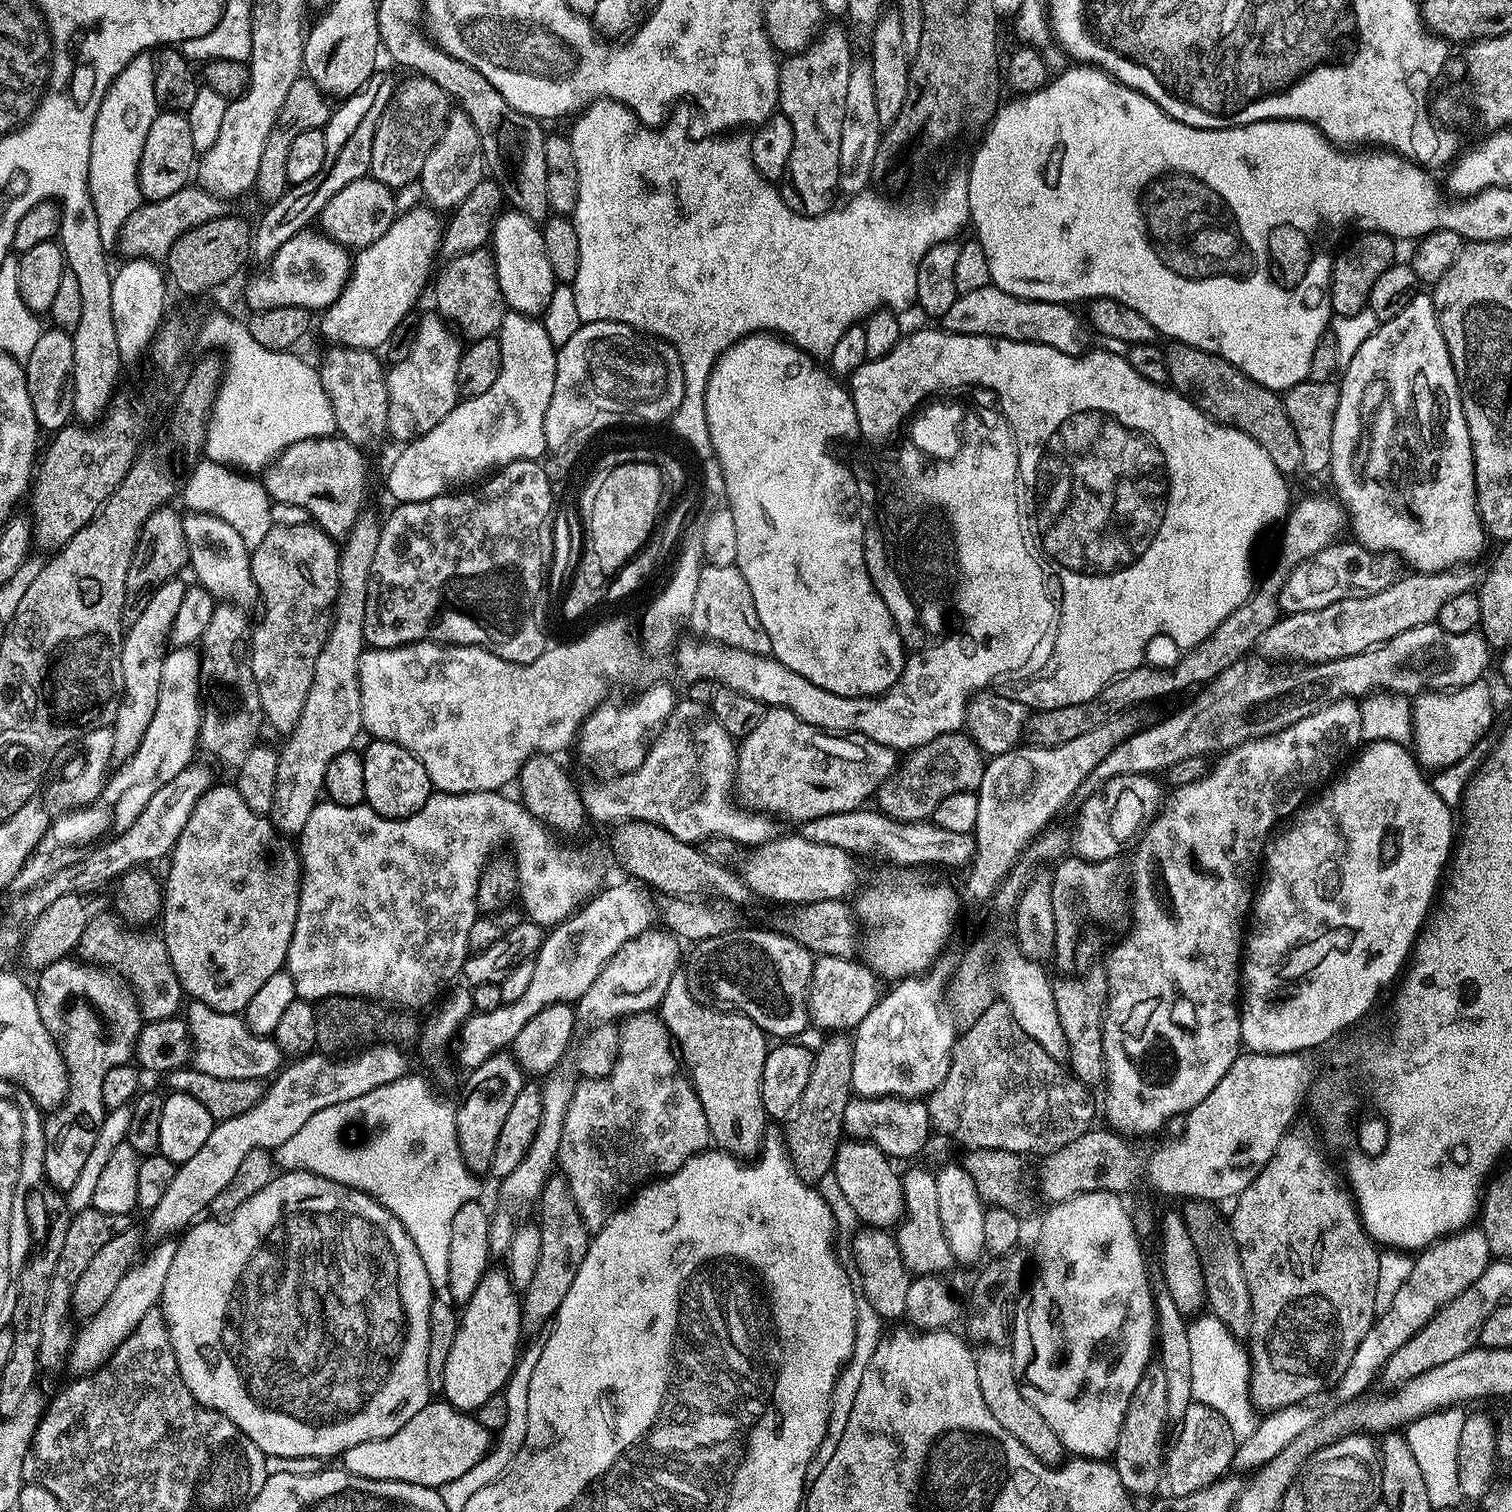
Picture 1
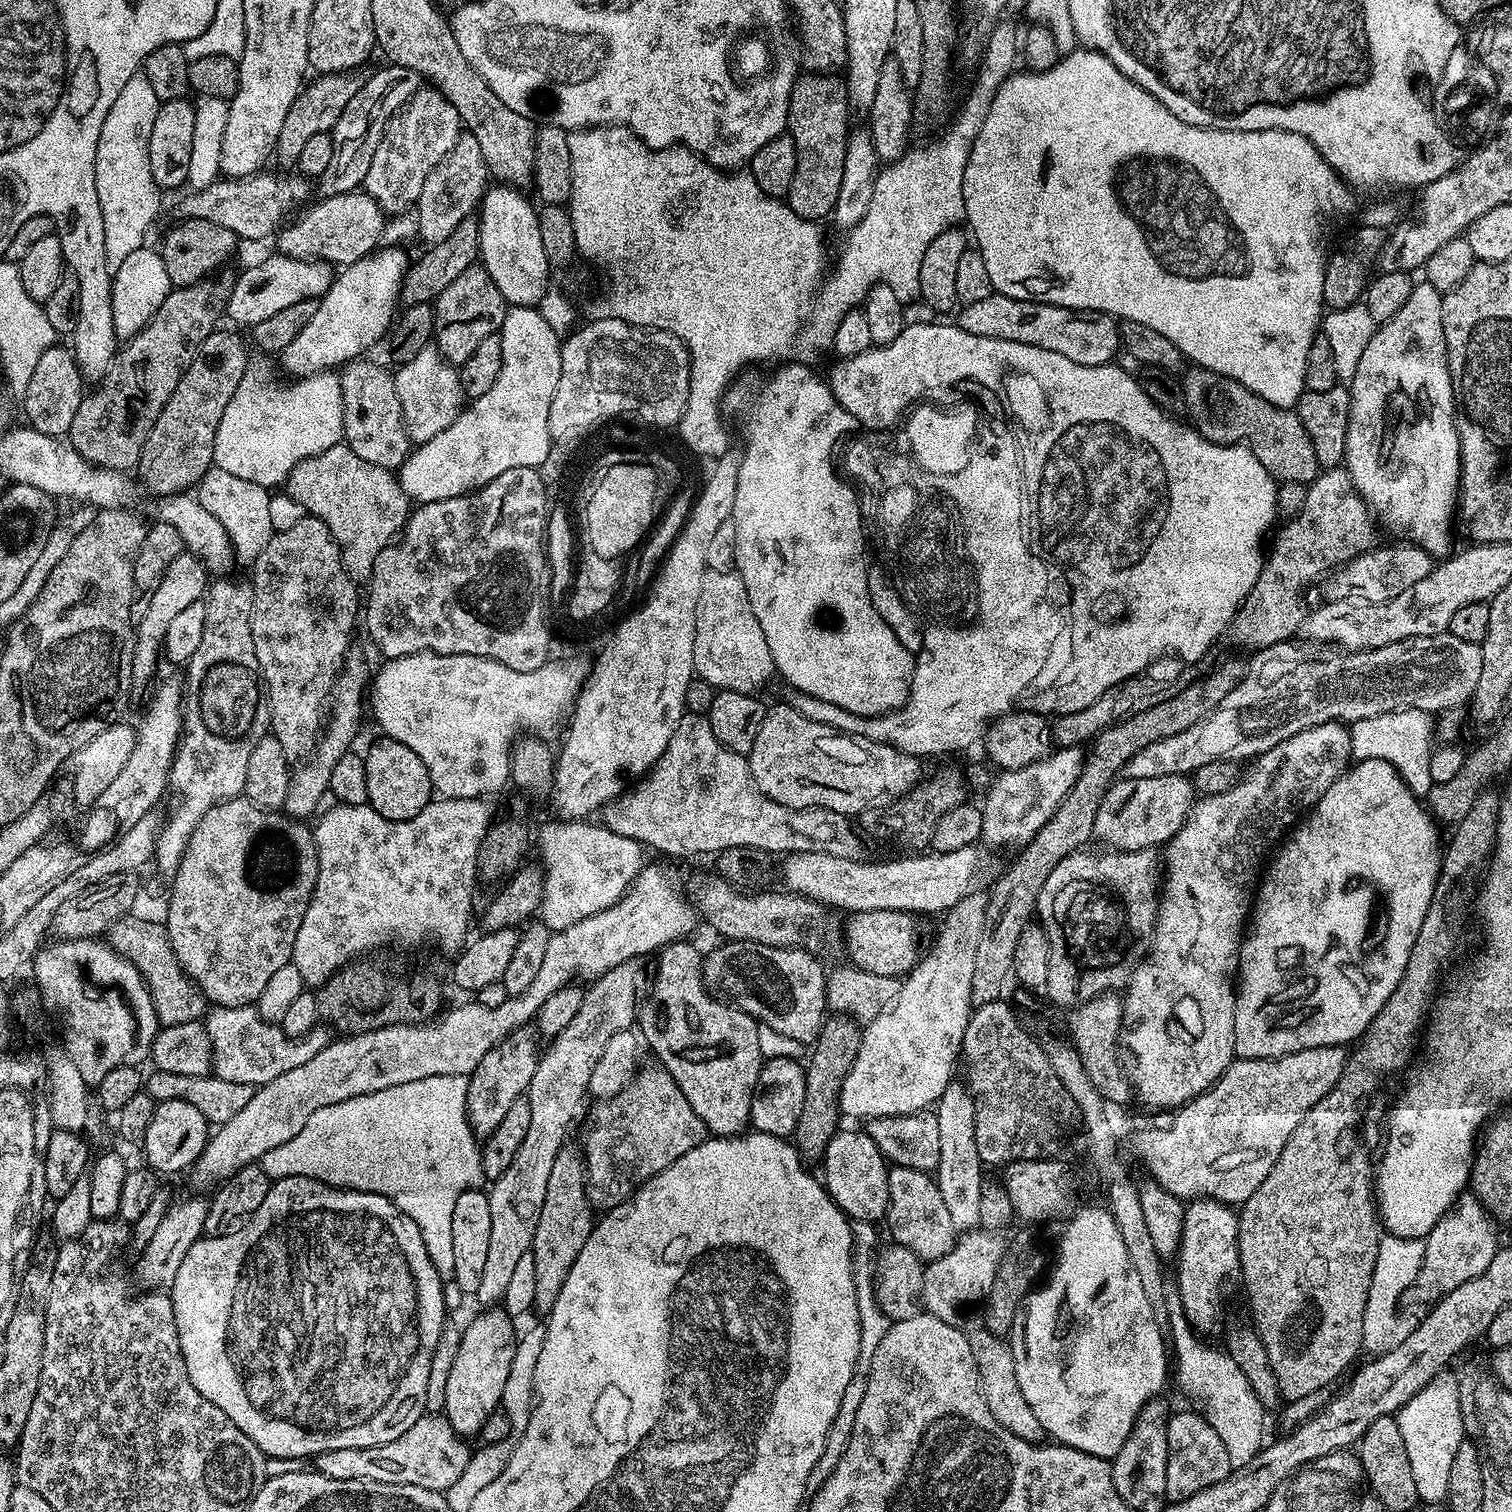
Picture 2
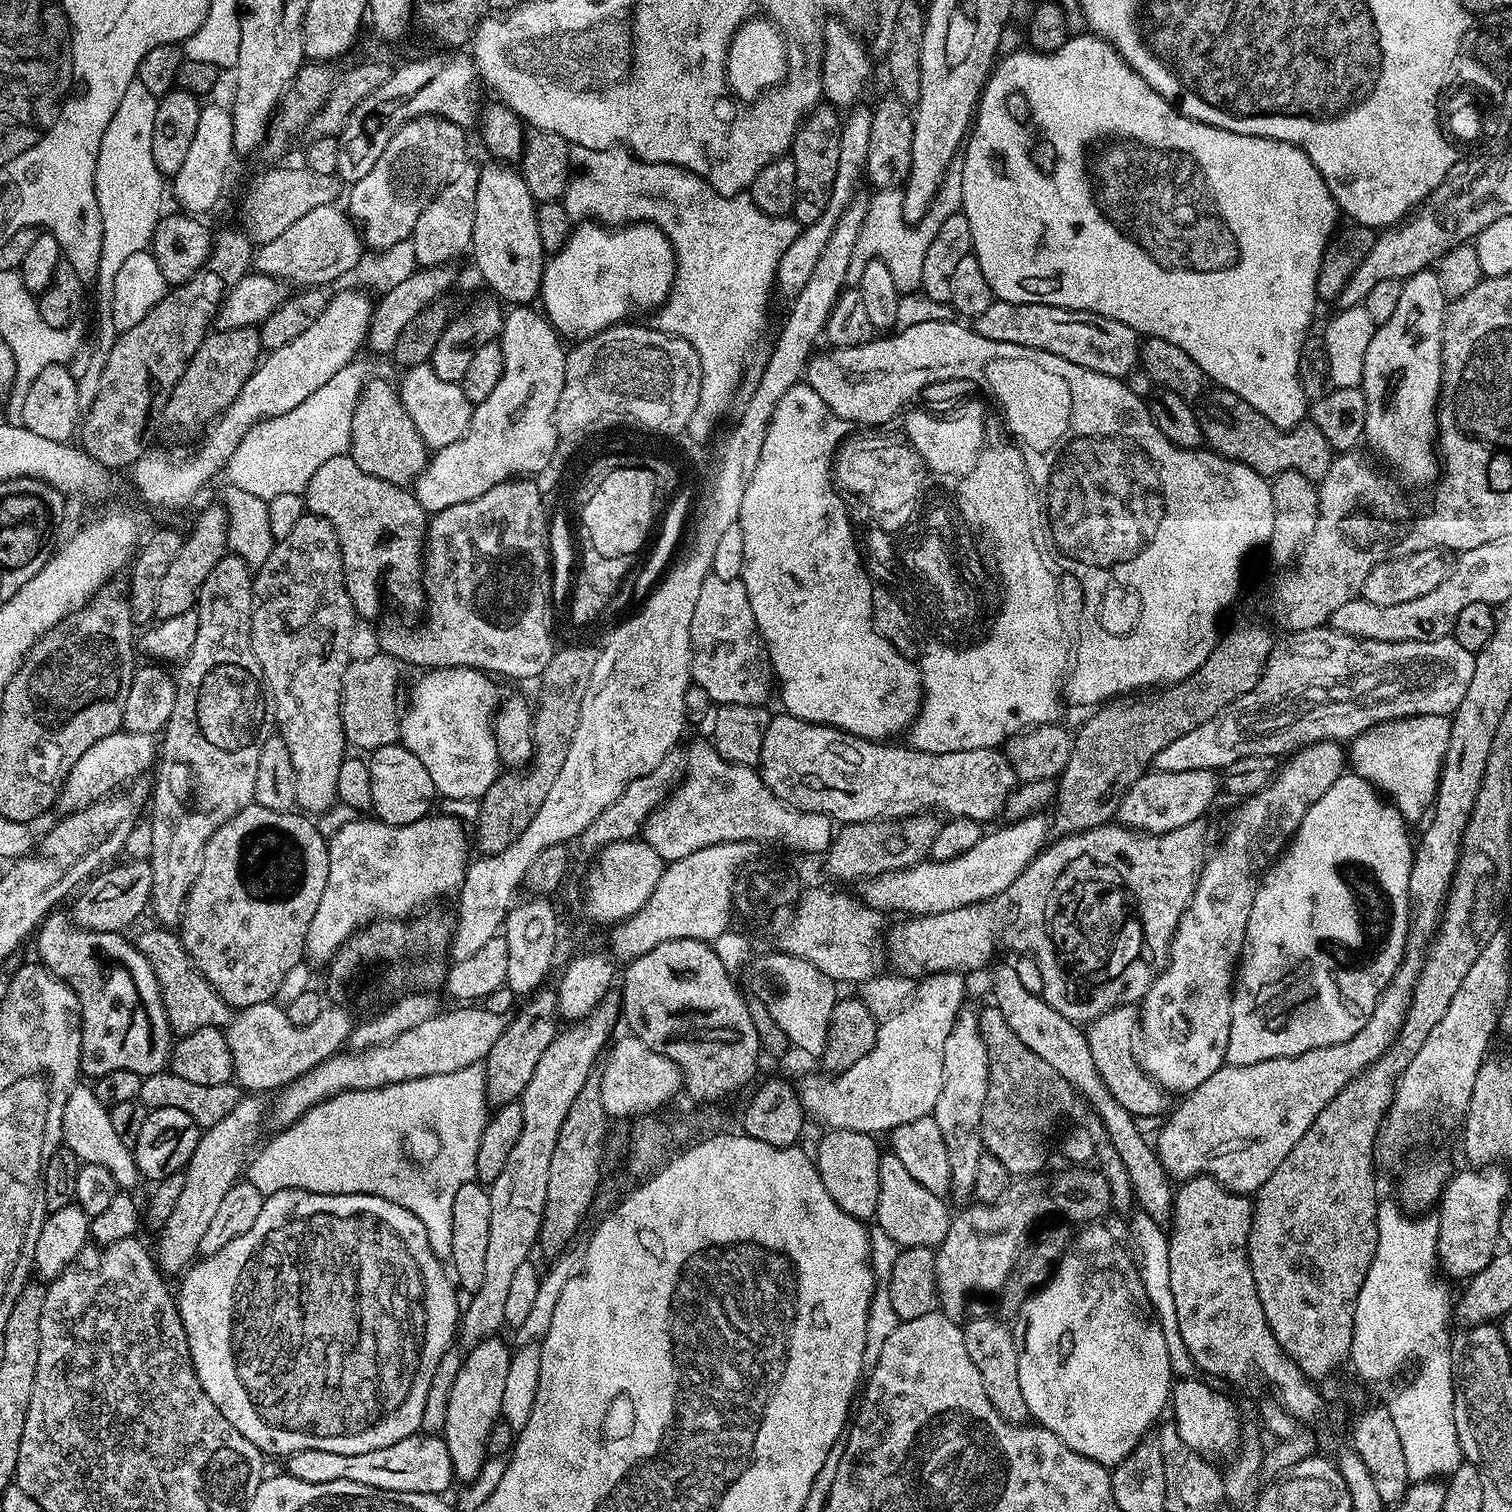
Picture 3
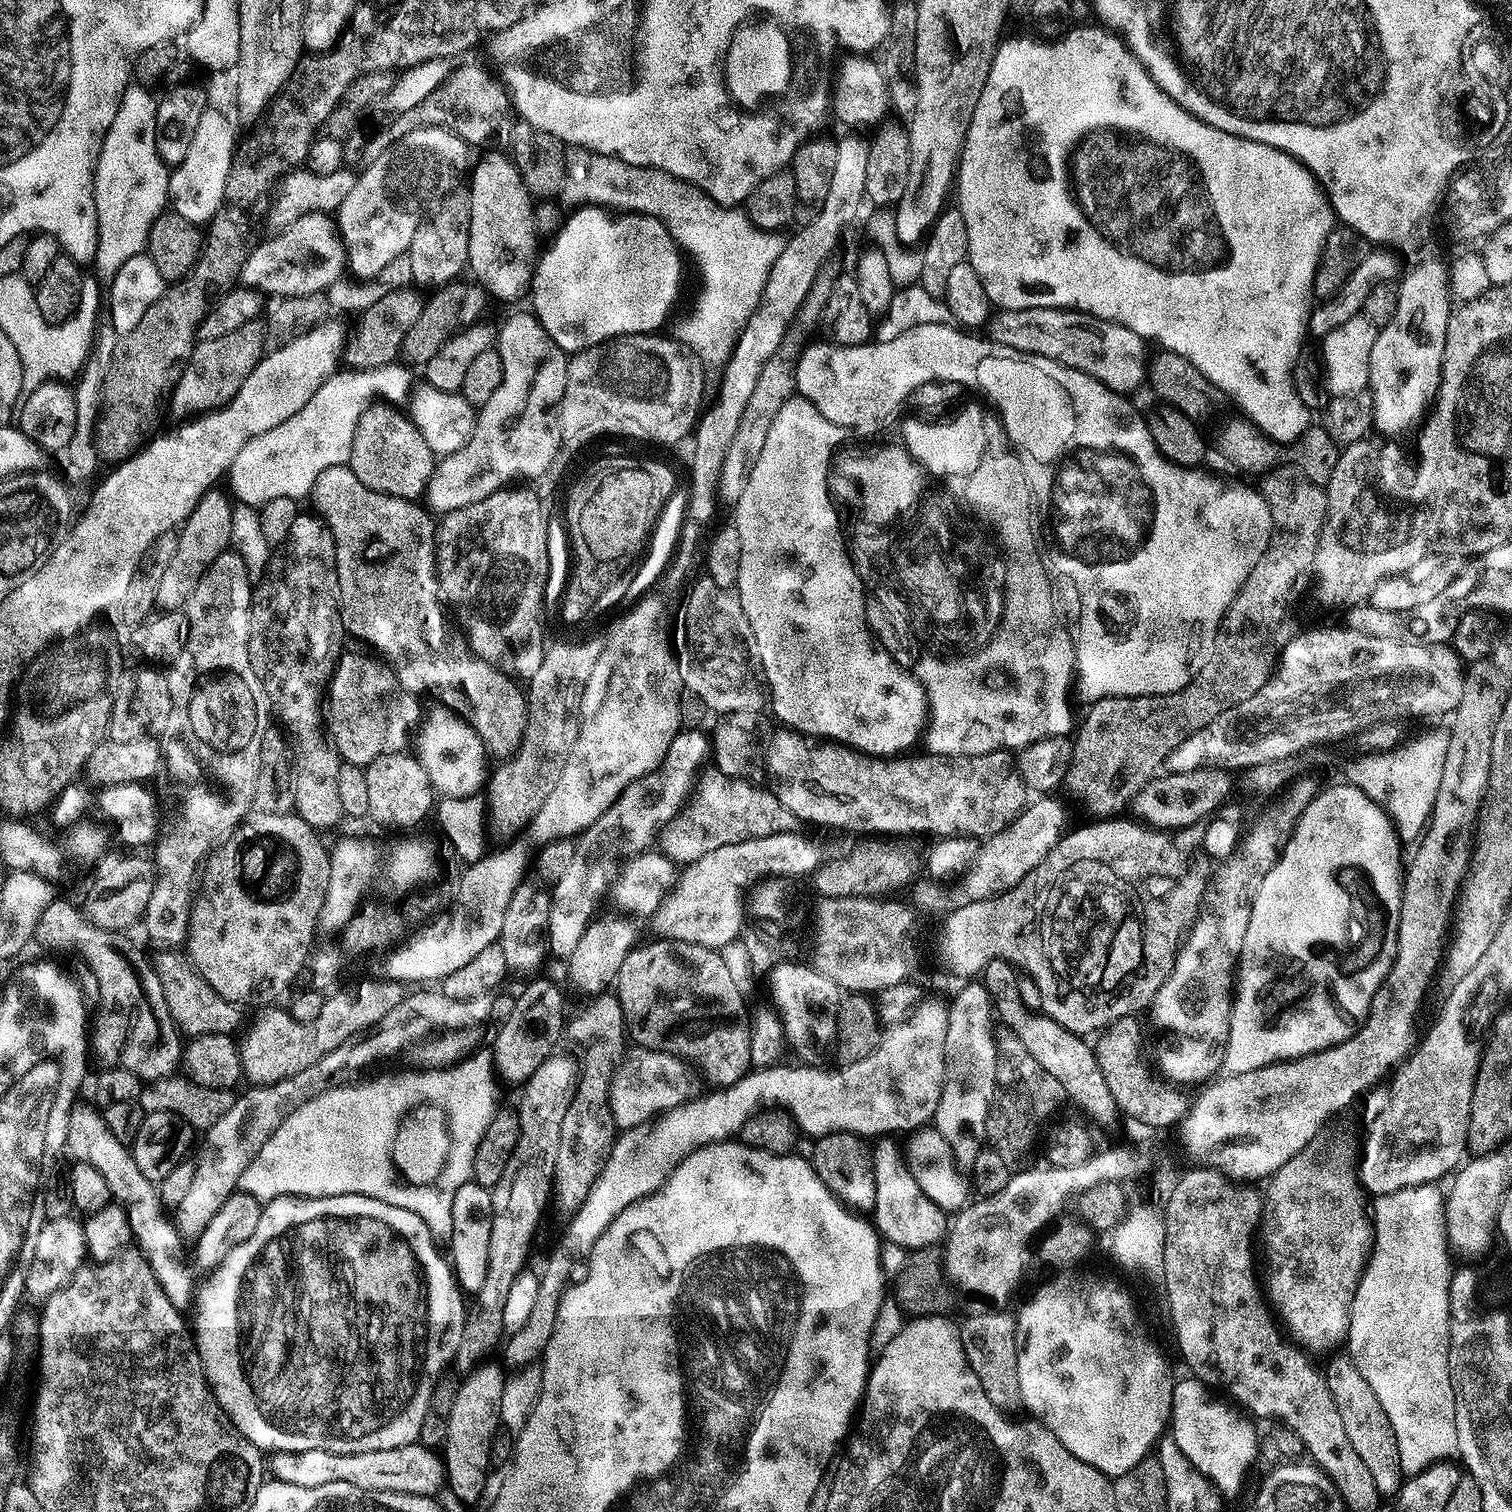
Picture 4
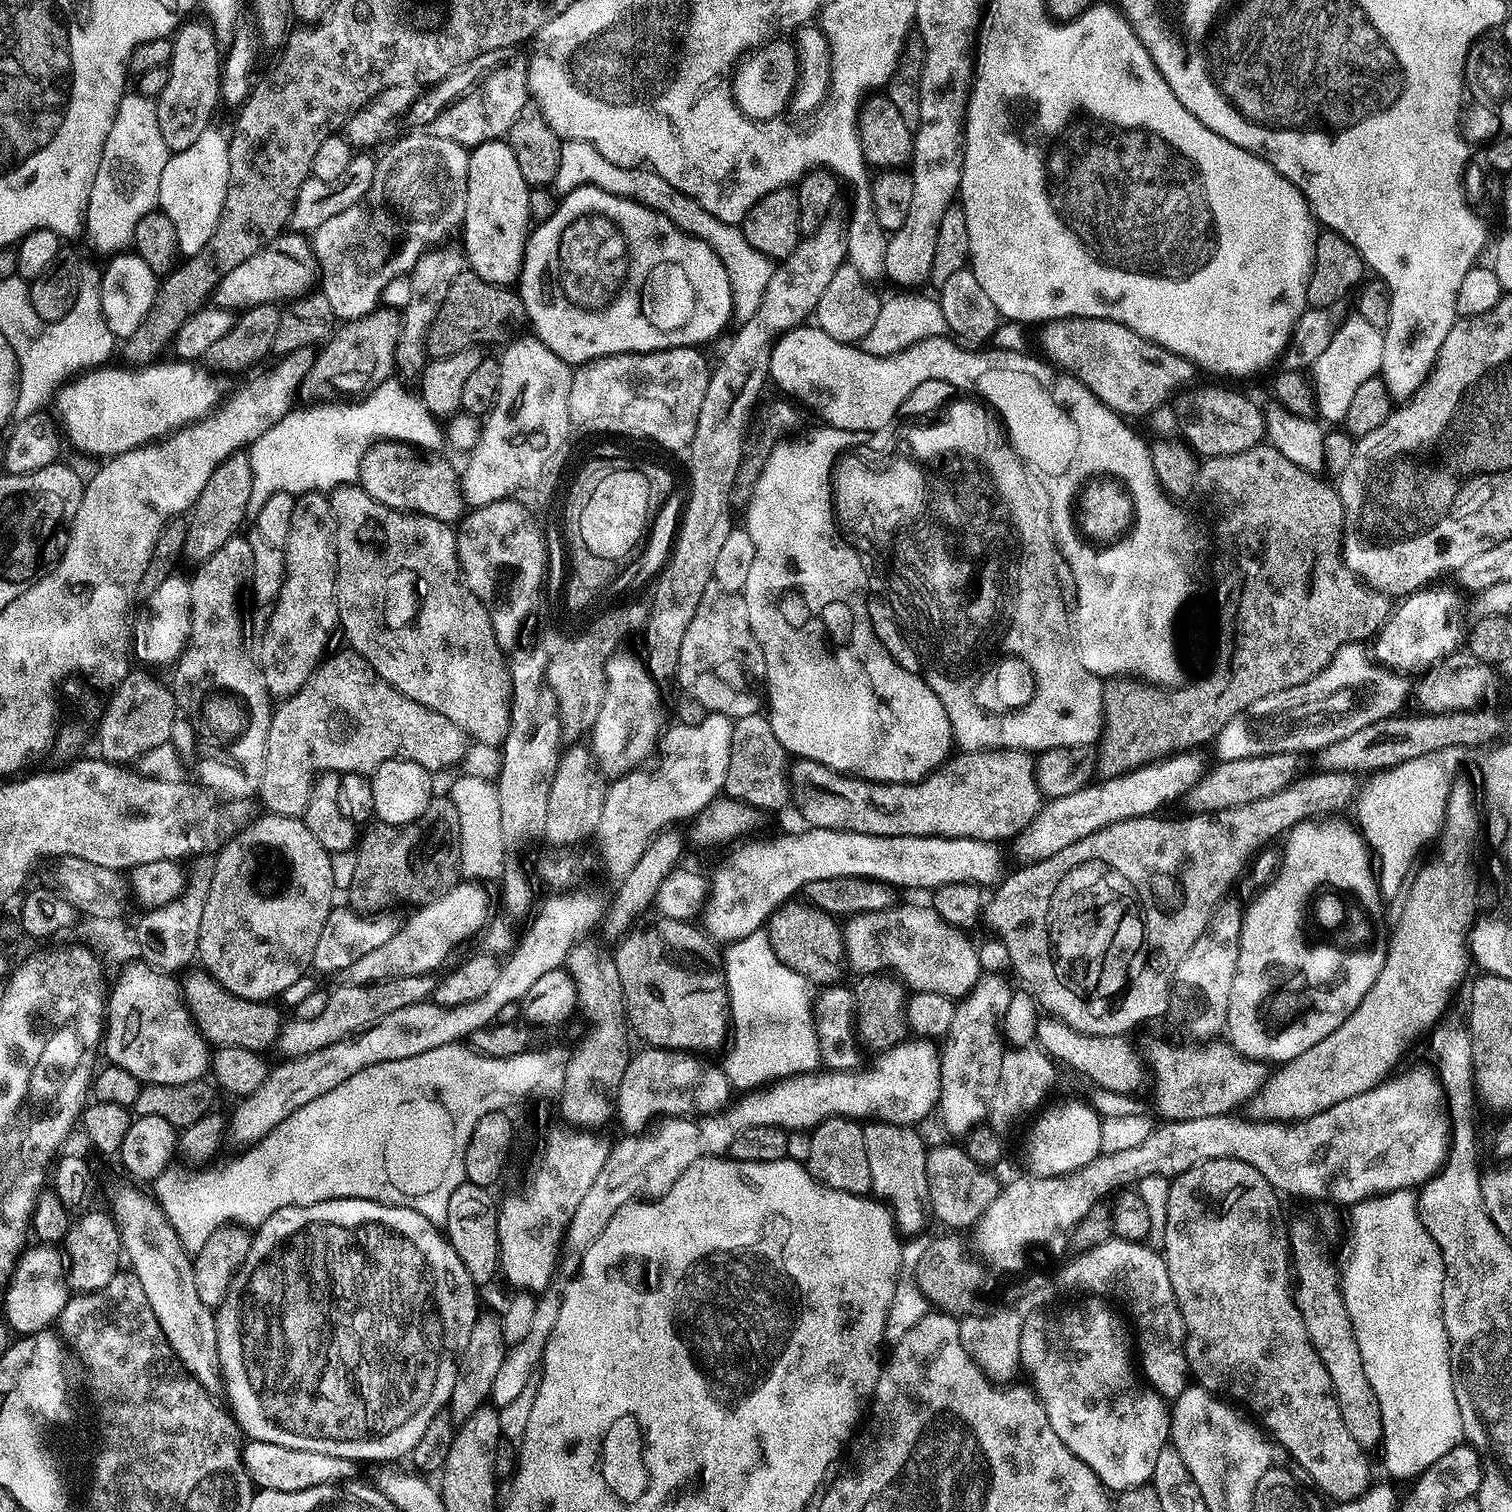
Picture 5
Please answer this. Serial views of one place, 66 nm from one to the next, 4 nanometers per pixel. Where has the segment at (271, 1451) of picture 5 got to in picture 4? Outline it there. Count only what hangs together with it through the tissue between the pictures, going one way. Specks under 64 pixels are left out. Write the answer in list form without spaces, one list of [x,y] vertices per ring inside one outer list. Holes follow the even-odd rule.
[[[419,1442],[398,1446],[394,1450],[370,1450],[354,1454],[338,1454],[330,1450],[298,1450],[297,1452],[273,1451],[271,1456],[271,1475],[290,1486],[313,1488],[314,1486],[326,1486],[330,1482],[350,1482],[350,1486],[362,1486],[362,1490],[390,1490],[411,1496],[435,1497],[436,1491],[439,1488],[443,1489],[446,1484],[443,1459],[435,1451],[422,1447]]]

